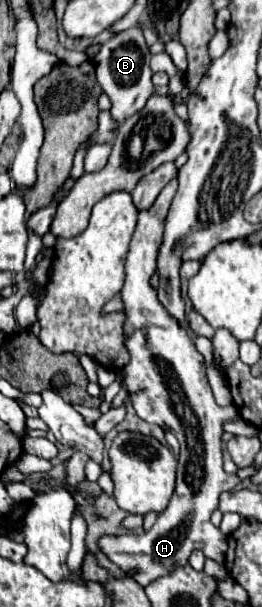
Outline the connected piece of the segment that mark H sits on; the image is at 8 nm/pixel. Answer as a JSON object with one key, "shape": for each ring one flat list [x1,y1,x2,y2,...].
{"shape":[[170,180,158,194,152,208,138,214,138,226,130,242,126,256,126,282,122,288,122,300,126,310,124,334,126,348,130,352,130,362,126,364,126,386,136,414,160,428,168,428,180,442,178,456,178,476,176,490,168,508,158,516,152,530,142,534,122,534,122,536,102,536,100,548,108,558,130,574,140,586,172,574,176,568,188,564,194,550,202,550,204,556,224,562,224,552,228,548,226,536,210,522,212,512,218,508,218,496,224,490,234,490,240,484,236,474,226,474,222,468,222,422,240,418,234,406,218,406,210,384,206,380,204,358,196,350,192,336,182,330,176,320,164,312,156,298,156,290,148,284,150,276,156,272,156,252,164,234,164,220,170,202,176,194,178,180]]}

